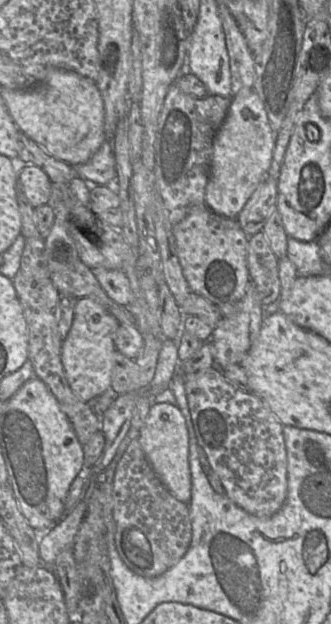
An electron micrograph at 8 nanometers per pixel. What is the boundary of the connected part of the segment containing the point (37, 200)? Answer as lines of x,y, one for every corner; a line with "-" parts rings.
25,165
18,169
19,183
31,205
36,208
47,204
52,184
48,175
35,165

